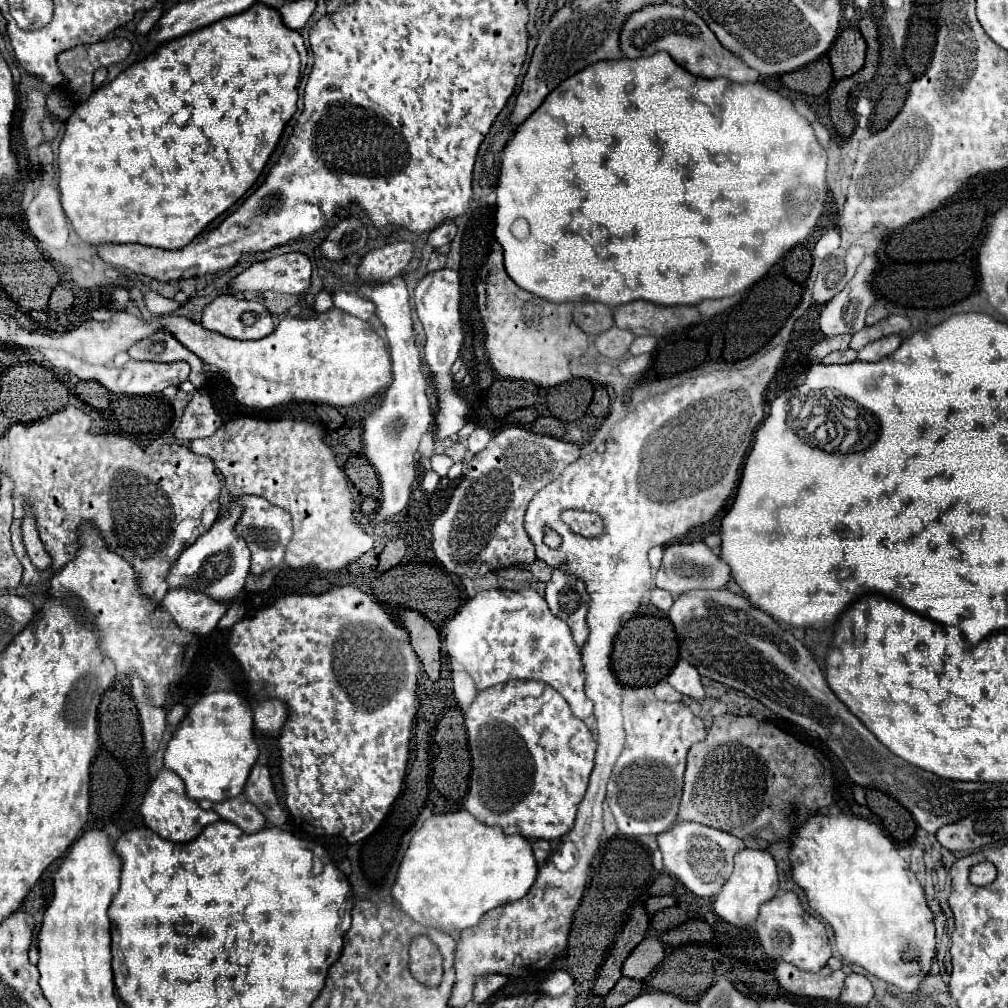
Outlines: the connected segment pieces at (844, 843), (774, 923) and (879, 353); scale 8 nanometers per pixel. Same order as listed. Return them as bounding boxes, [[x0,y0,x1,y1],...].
[[791,814,935,992],[755,892,831,970],[857,336,901,362]]

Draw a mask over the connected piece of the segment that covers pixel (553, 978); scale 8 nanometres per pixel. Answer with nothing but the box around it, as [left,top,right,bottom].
[541,970,573,996]

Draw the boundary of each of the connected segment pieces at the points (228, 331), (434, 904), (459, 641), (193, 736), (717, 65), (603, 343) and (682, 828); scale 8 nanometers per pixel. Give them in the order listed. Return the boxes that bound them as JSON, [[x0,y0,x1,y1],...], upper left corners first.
[[201,296,275,340],[391,810,537,932],[441,588,593,720],[165,692,259,802],[621,4,761,84],[595,326,635,360],[657,822,745,898]]

